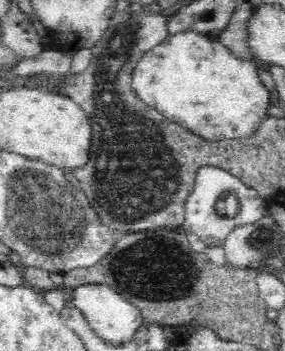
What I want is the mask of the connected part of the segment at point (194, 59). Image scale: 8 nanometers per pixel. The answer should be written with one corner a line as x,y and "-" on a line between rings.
183,31
169,35
167,39
147,51
131,73
131,89
137,98
156,110
172,124
179,124
205,139
220,140
248,136
258,123
268,116
269,91
261,83
255,61
243,60
220,43
196,31

